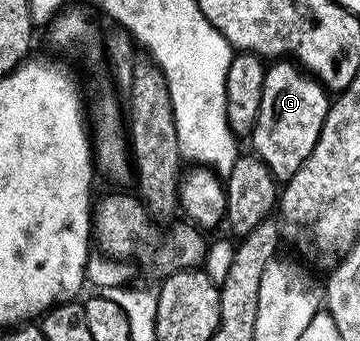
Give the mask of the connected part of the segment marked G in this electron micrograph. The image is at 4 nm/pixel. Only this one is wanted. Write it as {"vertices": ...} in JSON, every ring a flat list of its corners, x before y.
{"vertices":[[278,59,267,68,264,75,264,95,260,95,260,115,254,124,252,134,253,152,272,171,275,181,285,183,300,171,300,167,312,155,316,143,320,139,320,131,324,127,324,119,328,115,331,98,320,82,314,80,301,65,290,59]]}

